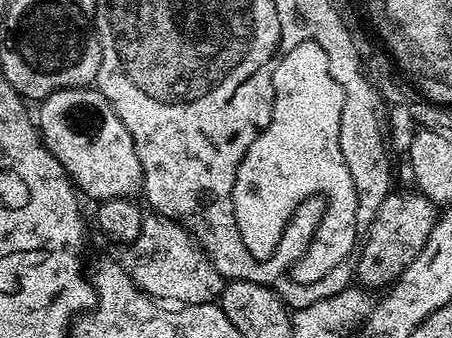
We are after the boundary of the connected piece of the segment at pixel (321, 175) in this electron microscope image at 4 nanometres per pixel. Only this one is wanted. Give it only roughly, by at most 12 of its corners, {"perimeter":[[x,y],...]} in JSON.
{"perimeter":[[321,42],[278,69],[274,121],[246,157],[236,235],[282,262],[302,201],[332,201],[302,254],[351,258],[344,92]]}

